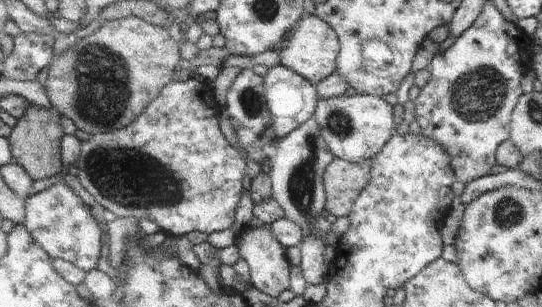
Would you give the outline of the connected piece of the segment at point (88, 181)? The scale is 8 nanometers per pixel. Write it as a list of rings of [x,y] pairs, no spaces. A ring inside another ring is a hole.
[[[192,74],[183,82],[169,83],[161,96],[128,127],[96,134],[82,143],[76,161],[81,185],[116,217],[149,219],[171,236],[188,235],[192,231],[212,235],[230,229],[245,192],[242,181],[248,163],[238,149],[230,146],[220,129],[222,109],[210,82],[201,82]]]

